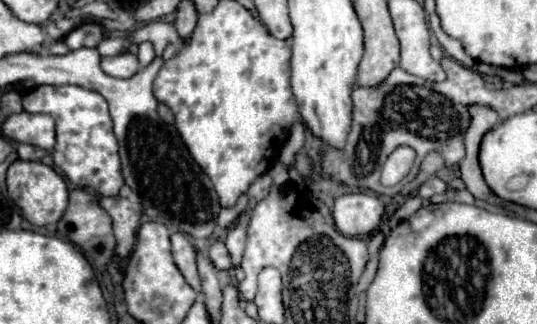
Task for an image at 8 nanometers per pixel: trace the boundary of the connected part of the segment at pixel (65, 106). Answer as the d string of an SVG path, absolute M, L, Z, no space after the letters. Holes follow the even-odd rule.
M38 85L22 99L24 111L46 113L56 121L56 147L52 151L54 165L78 187L92 187L100 195L118 195L124 185L118 157L118 143L112 133L108 103L100 93L78 85ZM80 155L80 157L76 157Z

